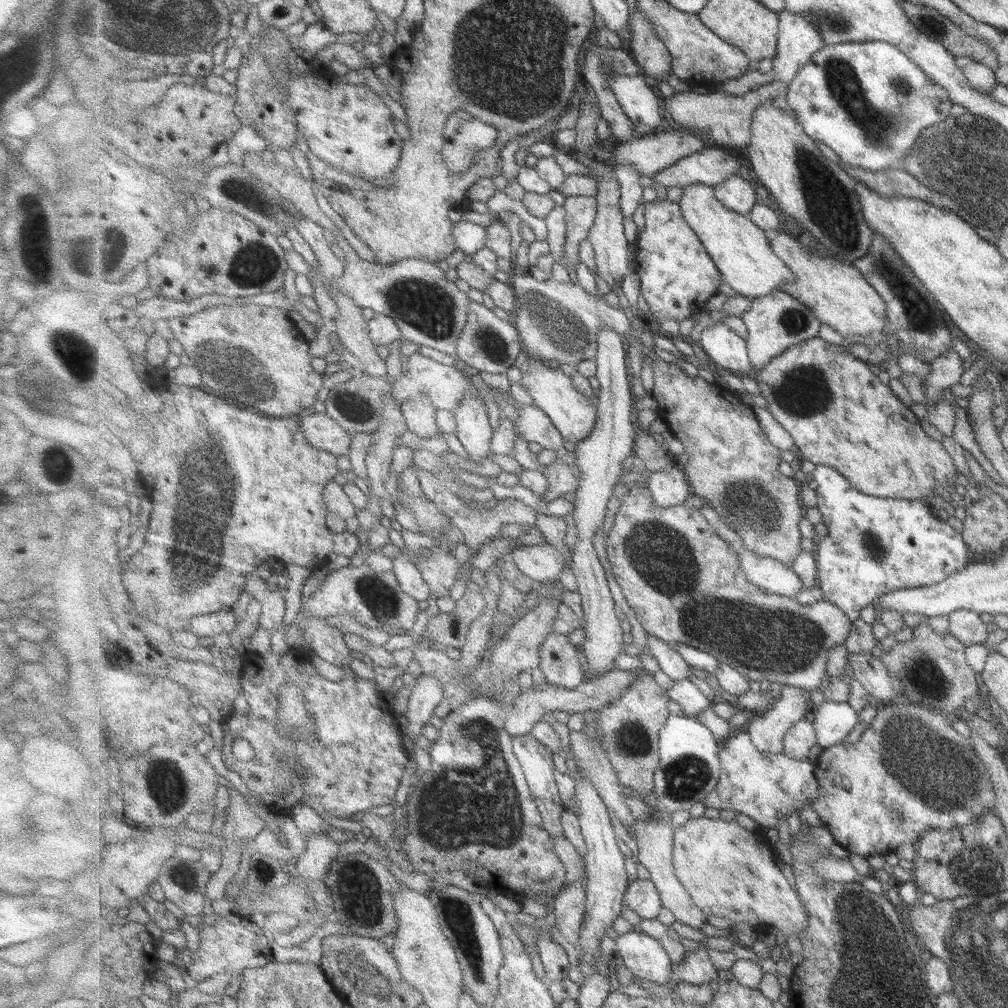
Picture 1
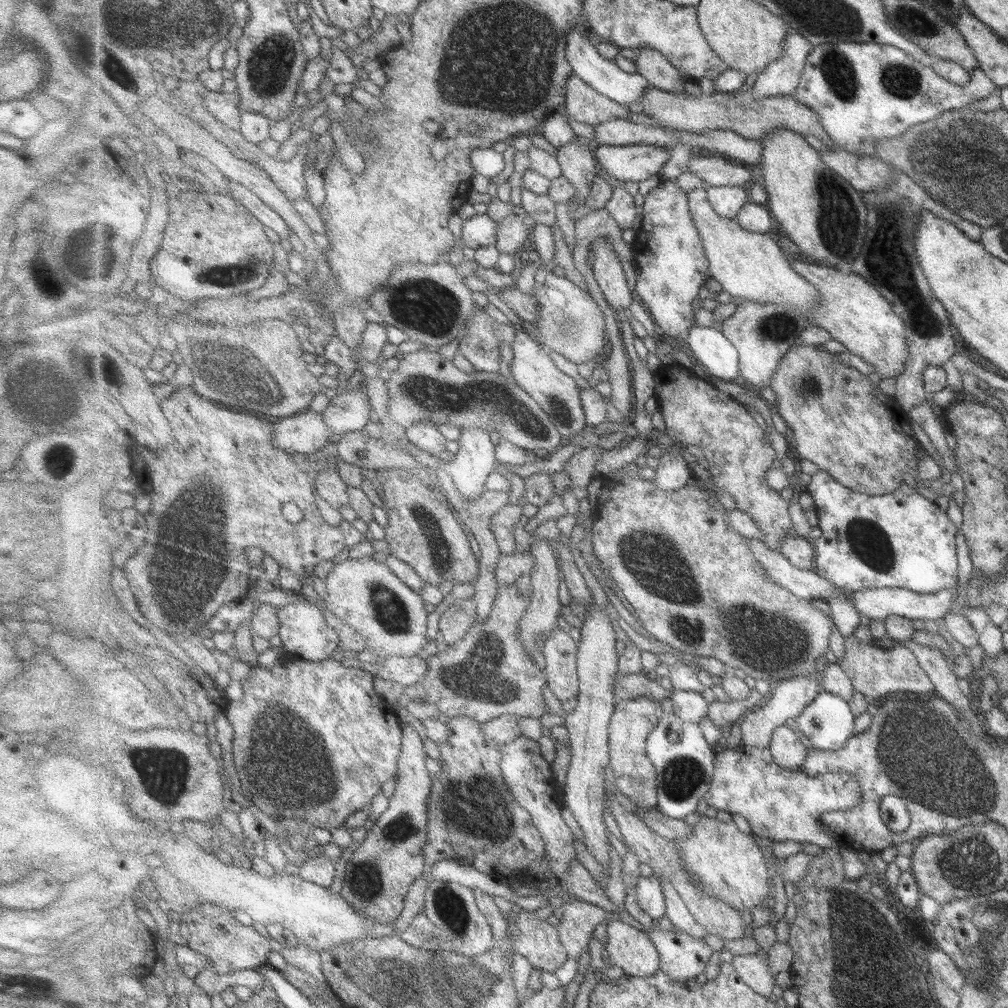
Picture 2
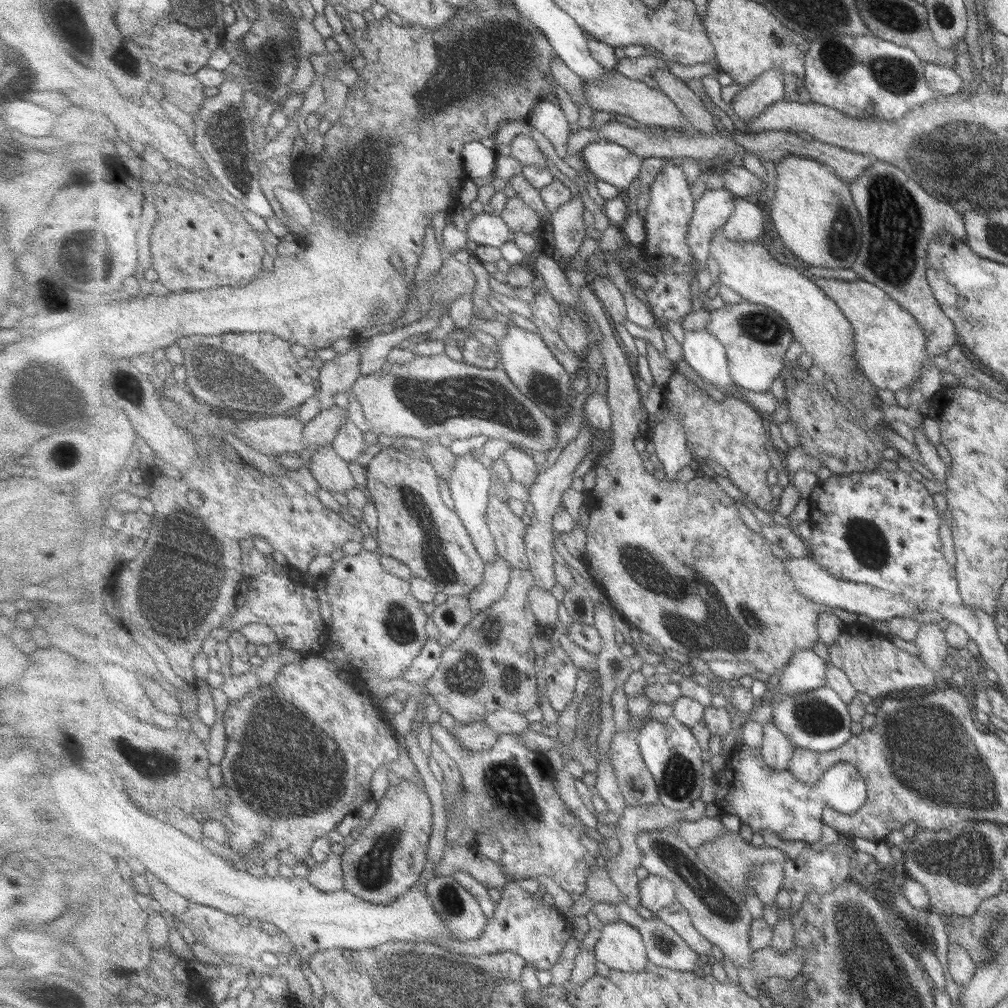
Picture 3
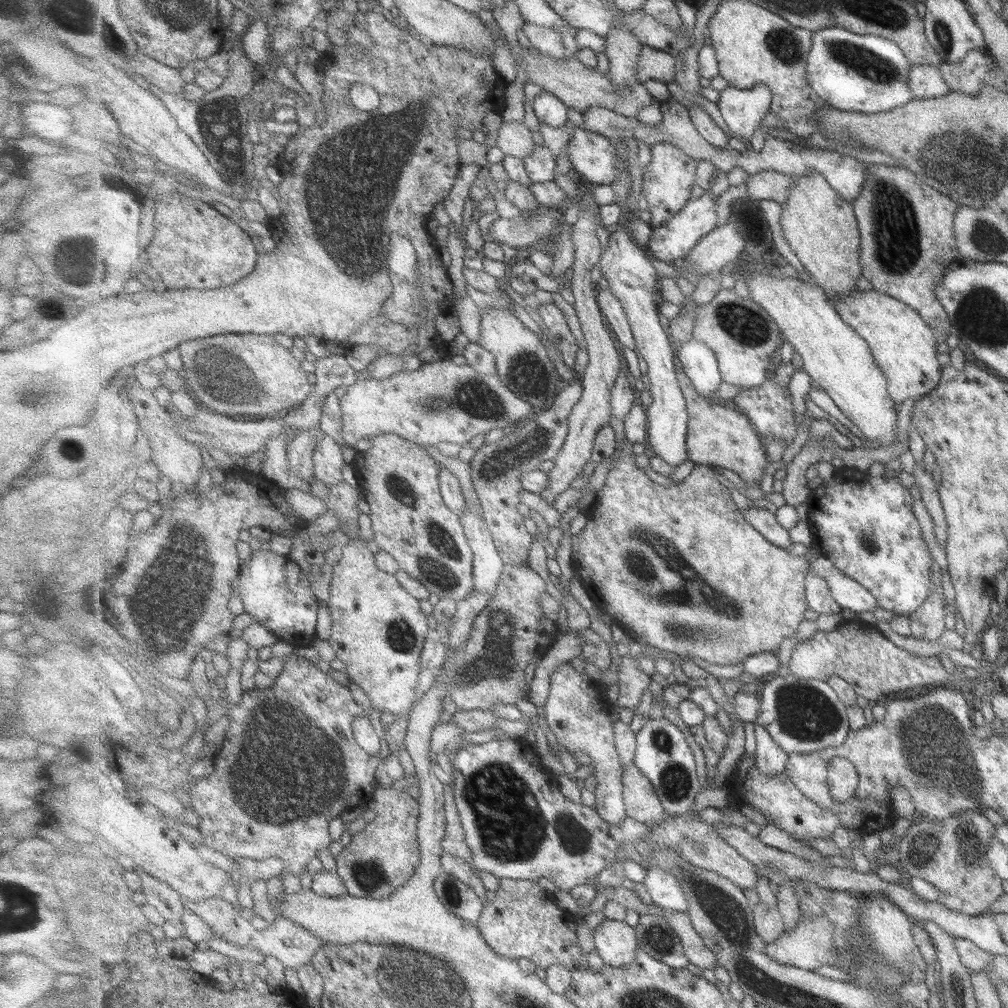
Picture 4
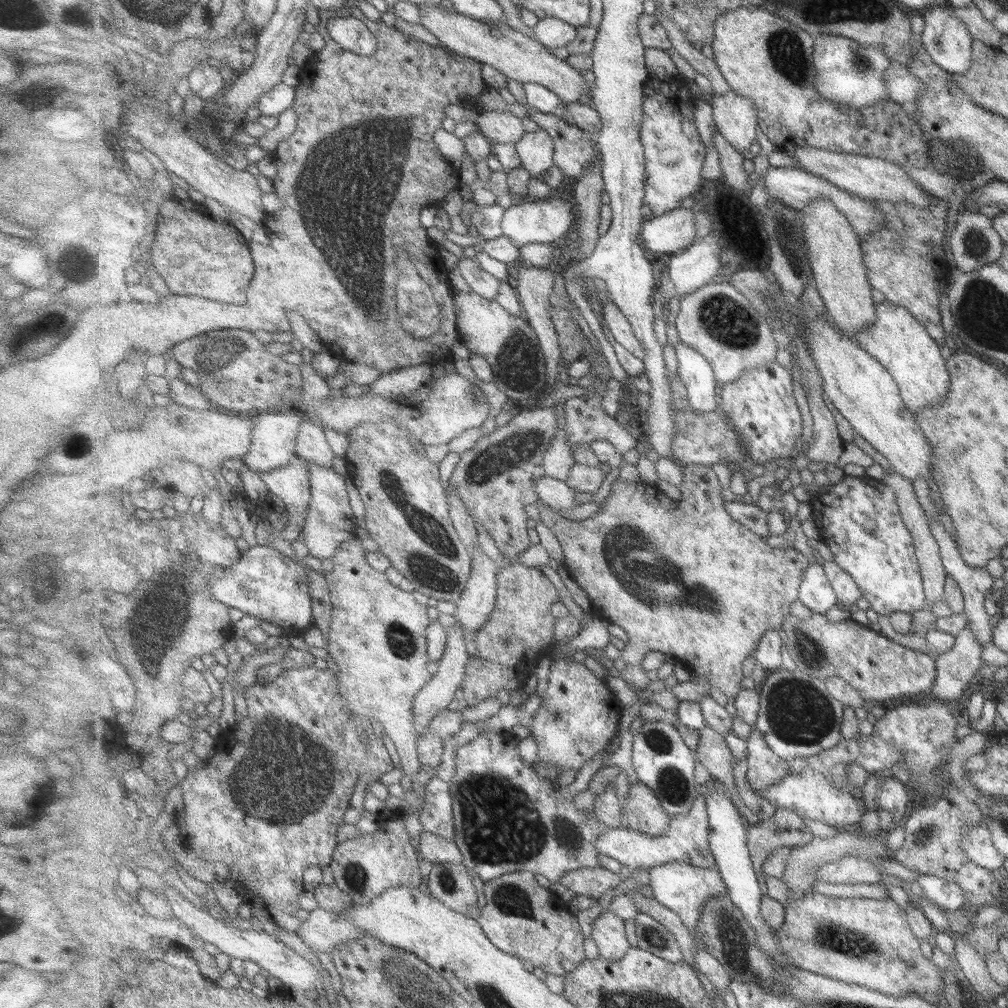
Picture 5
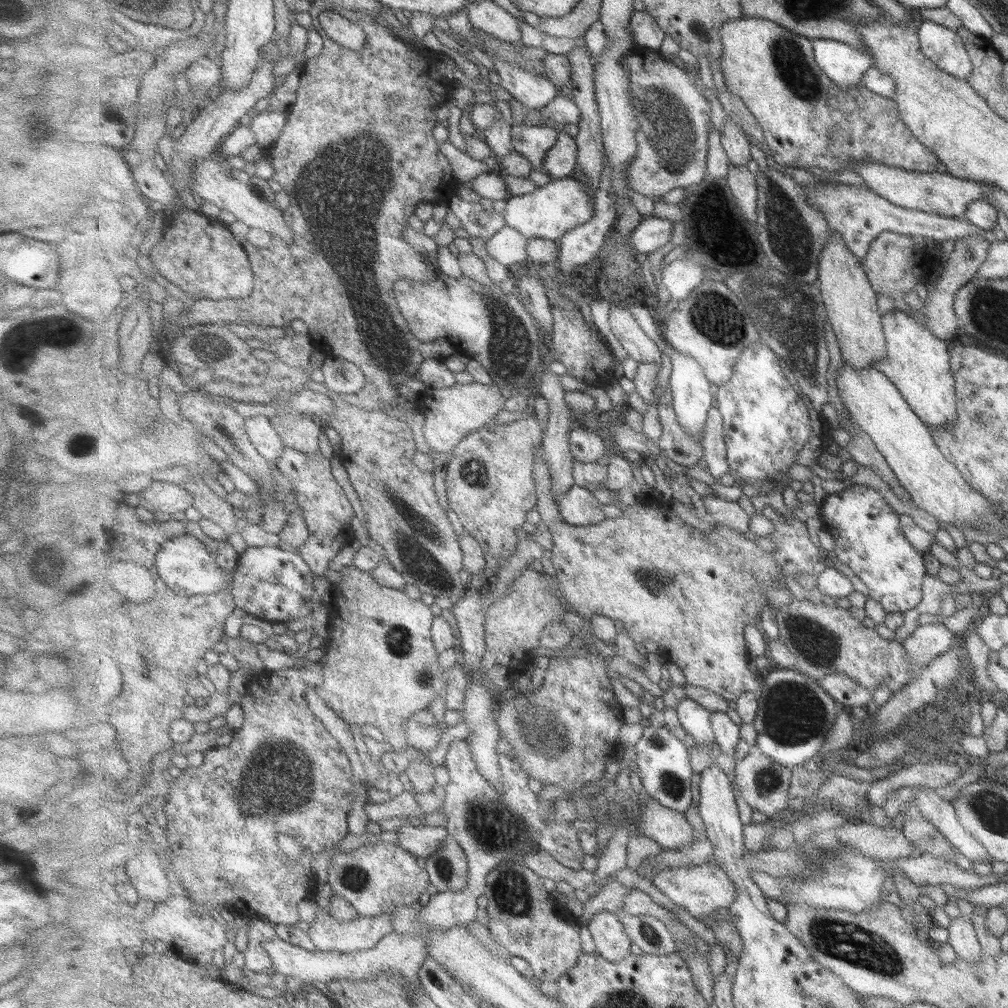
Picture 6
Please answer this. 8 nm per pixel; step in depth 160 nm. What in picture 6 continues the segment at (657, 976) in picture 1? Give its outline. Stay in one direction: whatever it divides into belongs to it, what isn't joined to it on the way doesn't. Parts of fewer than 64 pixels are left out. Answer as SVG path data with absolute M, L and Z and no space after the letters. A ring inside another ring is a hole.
M599 913L587 926L594 938L597 953L603 958L616 963L632 953L633 942L617 913Z

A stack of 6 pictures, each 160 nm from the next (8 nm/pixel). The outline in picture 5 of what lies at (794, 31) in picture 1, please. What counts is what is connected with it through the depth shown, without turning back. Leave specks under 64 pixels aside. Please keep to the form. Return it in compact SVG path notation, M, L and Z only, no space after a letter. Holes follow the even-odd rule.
M732 91L727 96L714 97L712 105L716 128L739 152L749 150L760 126L758 106Z

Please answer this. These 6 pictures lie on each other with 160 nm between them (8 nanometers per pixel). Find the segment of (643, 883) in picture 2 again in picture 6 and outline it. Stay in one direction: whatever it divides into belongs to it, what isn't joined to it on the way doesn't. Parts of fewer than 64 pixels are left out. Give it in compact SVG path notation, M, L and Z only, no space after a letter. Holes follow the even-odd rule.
M713 862L673 869L661 869L653 876L652 883L675 905L687 909L691 916L705 919L720 909L728 909L737 900L737 889L729 875Z

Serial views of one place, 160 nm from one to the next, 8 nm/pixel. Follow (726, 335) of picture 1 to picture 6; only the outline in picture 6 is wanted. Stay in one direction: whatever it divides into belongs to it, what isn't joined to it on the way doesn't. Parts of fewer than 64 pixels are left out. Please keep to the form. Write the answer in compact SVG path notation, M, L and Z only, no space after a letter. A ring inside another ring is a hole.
M672 349L670 359L672 373L668 382L673 391L673 404L679 424L685 428L687 434L691 434L695 438L702 438L707 424L707 412L715 406L716 402L715 394L711 390L713 383L707 379L702 365L695 358L685 356L685 354L681 355L677 350Z

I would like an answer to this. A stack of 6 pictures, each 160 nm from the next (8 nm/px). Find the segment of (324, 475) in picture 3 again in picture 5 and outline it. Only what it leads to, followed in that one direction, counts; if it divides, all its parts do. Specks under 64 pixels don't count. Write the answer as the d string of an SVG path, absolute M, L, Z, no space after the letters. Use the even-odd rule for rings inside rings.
M306 419L297 433L296 454L310 464L332 469L336 455L325 438L324 429L325 427L313 419Z

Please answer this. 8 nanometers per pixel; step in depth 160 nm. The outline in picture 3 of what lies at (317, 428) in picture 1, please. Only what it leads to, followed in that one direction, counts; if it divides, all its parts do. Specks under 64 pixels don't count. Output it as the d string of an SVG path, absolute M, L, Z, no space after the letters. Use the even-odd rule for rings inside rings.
M273 414L271 417L244 416L237 426L237 438L255 451L272 458L274 455L297 455L305 450L307 444L303 438L306 423L296 414Z

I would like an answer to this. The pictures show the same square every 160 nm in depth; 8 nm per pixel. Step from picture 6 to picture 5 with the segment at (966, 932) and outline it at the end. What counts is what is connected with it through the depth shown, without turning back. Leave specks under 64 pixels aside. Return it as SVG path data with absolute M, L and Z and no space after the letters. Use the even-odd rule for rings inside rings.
M964 936L956 940L956 957L967 980L988 1003L995 1003L995 998L1003 995L1005 987L999 986L995 982L989 972L986 959L975 950L972 943L968 942Z

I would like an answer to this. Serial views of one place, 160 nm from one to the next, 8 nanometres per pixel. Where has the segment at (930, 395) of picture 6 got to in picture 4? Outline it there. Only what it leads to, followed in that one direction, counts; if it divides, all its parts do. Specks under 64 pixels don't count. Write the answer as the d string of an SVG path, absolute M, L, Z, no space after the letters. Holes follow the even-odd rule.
M874 289L856 290L851 296L835 298L834 304L843 321L870 345L875 361L887 374L890 395L897 404L928 395L940 385L944 366L937 360L938 340L929 322L910 305Z

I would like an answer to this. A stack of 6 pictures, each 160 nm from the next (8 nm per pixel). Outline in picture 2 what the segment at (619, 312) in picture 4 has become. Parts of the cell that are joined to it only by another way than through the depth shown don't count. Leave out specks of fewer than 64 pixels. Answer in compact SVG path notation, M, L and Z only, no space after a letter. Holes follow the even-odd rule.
M599 238L593 245L594 261L592 268L604 298L611 308L628 313L633 305L633 292L627 284L622 260L613 250L613 243L607 238Z

